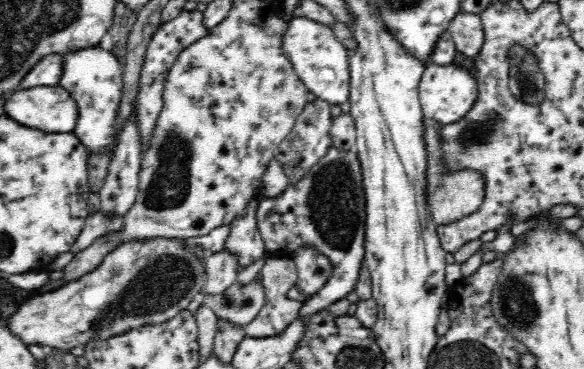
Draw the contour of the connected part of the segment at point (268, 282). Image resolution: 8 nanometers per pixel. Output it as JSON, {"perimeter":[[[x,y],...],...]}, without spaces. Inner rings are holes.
{"perimeter":[[[269,257],[265,262],[261,272],[261,279],[264,285],[265,306],[257,314],[257,317],[245,327],[246,337],[266,338],[280,334],[299,313],[300,305],[287,298],[287,292],[292,289],[297,282],[297,267],[293,260],[287,258]]]}

